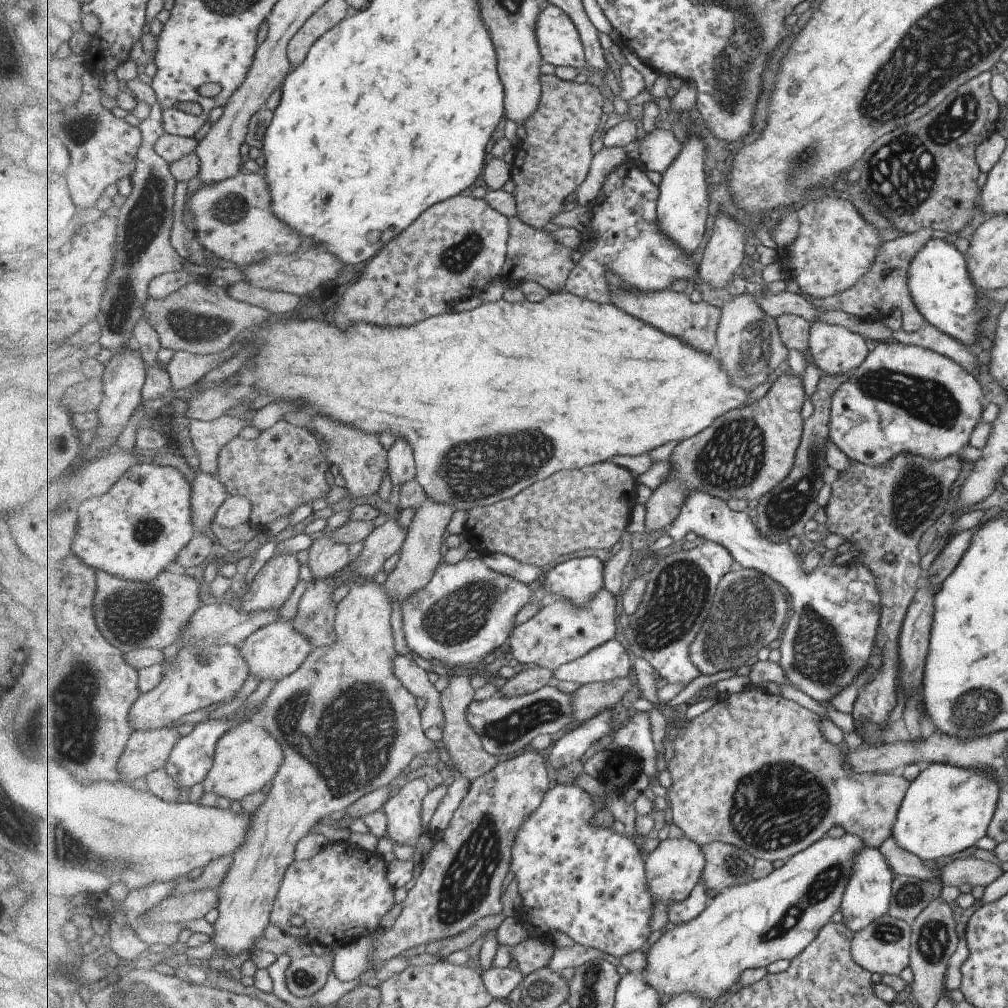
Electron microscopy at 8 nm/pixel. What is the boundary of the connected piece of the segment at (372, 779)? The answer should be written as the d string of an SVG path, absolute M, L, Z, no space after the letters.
M354 580L350 593L346 598L342 599L339 604L337 616L337 642L332 644L324 651L316 649L308 657L308 660L302 665L302 668L290 675L288 678L281 680L276 684L265 700L265 707L257 712L254 722L269 730L284 746L285 762L282 763L281 772L278 774L276 781L273 783L272 793L266 802L254 813L249 839L235 852L234 861L231 869L227 873L224 882L220 886L221 897L219 900L220 916L214 924L216 934L212 937L212 941L220 948L221 952L226 954L228 958L232 958L249 950L254 946L254 942L258 938L264 936L268 924L271 922L271 914L275 907L276 899L278 898L282 883L286 878L288 869L297 860L295 857L297 846L302 839L305 839L310 832L314 832L314 825L320 820L326 820L326 816L336 817L340 810L347 810L348 807L360 803L364 795L376 790L377 788L394 784L396 779L402 776L414 762L414 758L422 752L430 750L432 740L424 732L423 727L423 711L418 708L418 697L412 694L412 691L398 678L395 671L396 659L399 657L396 650L396 642L394 642L394 630L392 629L392 601L389 597L389 592L385 585L380 586L374 580Z

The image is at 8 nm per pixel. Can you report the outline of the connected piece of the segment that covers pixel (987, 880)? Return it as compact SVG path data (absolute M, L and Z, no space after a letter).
M970 856L956 858L953 862L945 864L938 880L943 887L961 887L966 882L973 887L976 885L987 887L1002 873L998 865Z

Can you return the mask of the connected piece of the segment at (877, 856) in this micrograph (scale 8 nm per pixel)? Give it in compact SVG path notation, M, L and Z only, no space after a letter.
M866 845L865 850L853 858L853 876L848 882L840 908L844 926L855 933L888 912L892 876L890 865L878 847Z

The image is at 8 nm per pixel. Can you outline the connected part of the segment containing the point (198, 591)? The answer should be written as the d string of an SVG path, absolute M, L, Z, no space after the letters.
M102 569L97 570L98 592L95 600L95 615L100 630L108 640L112 640L122 652L130 654L132 650L154 649L163 651L176 644L178 638L183 634L183 629L193 620L193 616L208 603L208 595L213 587L206 585L206 581L198 580L188 574L176 574L166 570L164 574L154 579L152 583L143 583L142 581L131 581L113 575Z

